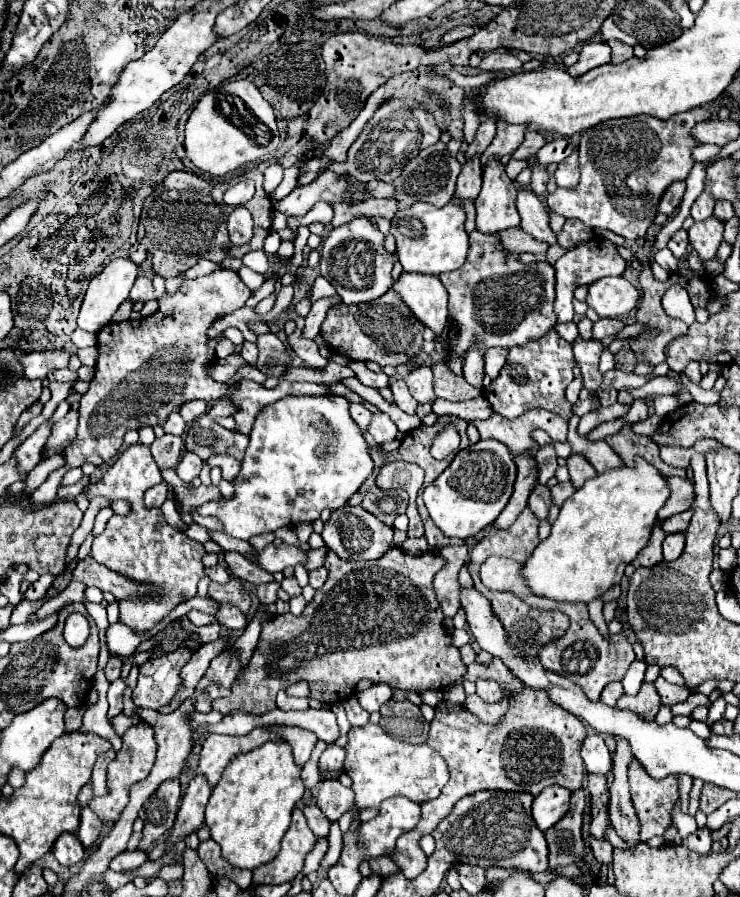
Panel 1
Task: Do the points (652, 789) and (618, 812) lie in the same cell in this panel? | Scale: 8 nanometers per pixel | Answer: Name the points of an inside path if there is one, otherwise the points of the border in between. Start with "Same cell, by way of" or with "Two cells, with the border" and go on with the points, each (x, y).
Two cells, with the border (634, 759), (631, 760), (628, 767), (628, 781), (633, 808), (641, 823), (641, 843)

